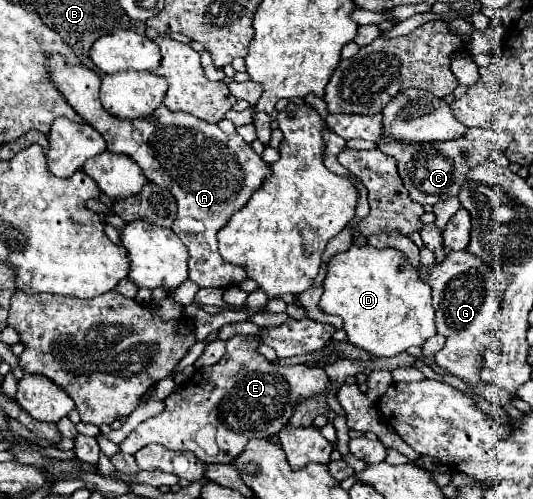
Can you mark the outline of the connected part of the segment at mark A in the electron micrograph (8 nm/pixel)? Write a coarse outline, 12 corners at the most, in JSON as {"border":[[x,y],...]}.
{"border":[[46,55],[72,109],[172,191],[190,281],[246,279],[216,233],[272,175],[236,133],[164,105],[116,119],[100,75]]}

